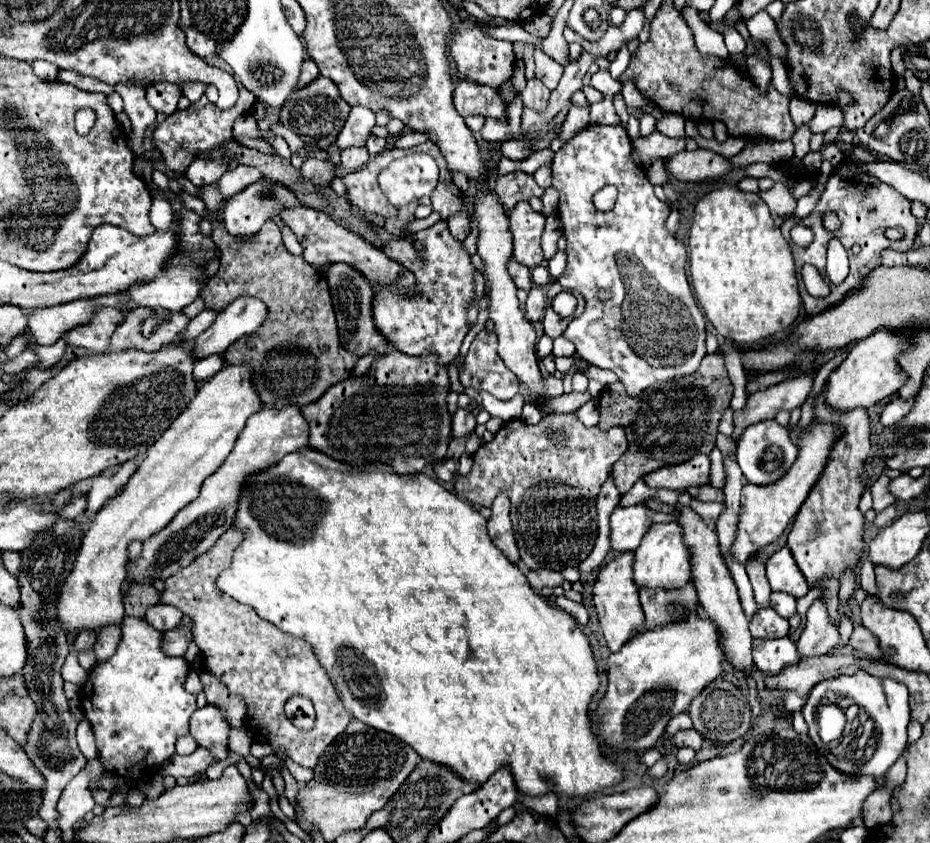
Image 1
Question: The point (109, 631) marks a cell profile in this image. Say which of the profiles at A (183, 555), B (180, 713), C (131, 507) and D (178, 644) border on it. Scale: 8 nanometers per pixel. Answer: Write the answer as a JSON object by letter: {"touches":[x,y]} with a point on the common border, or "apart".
{"A":"apart","B":{"touches":[116,647]},"C":{"touches":[109,624]},"D":"apart"}

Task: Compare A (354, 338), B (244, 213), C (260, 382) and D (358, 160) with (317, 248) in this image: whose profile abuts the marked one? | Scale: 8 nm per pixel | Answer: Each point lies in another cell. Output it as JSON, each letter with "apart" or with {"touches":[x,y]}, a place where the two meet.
{"A":{"touches":[355,271]},"B":{"touches":[286,205]},"C":{"touches":[309,264]},"D":"apart"}

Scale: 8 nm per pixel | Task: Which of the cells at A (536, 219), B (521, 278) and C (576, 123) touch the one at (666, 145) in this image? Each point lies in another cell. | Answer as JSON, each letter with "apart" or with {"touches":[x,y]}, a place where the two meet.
{"A":"apart","B":"apart","C":"apart"}

